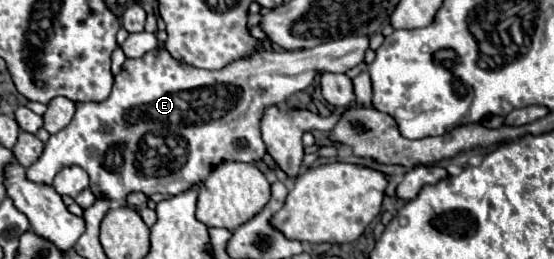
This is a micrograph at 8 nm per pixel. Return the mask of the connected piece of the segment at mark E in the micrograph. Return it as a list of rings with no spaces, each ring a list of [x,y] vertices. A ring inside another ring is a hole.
[[[347,37],[299,51],[259,51],[249,59],[239,59],[231,67],[207,71],[187,67],[171,59],[167,49],[155,49],[141,59],[127,59],[121,73],[115,77],[113,91],[103,103],[77,103],[73,121],[45,143],[43,155],[27,169],[27,179],[39,185],[53,185],[55,175],[71,165],[83,167],[89,173],[89,189],[95,195],[107,193],[111,201],[121,203],[129,193],[141,191],[147,197],[153,193],[177,195],[193,183],[203,181],[221,161],[259,161],[265,155],[261,139],[261,117],[265,109],[283,105],[291,95],[303,91],[321,73],[347,73],[363,61],[369,47],[367,37]]]

